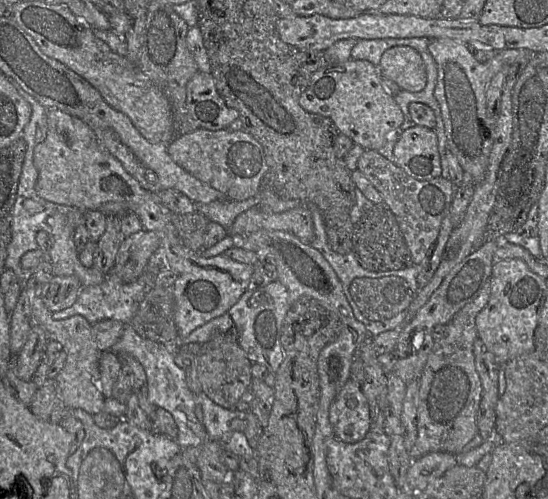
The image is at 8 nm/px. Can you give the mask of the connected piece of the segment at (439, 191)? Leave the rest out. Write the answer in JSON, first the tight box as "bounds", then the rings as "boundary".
{"bounds":[357,149,456,265],"boundary":[[[372,149],[364,150],[357,161],[357,169],[378,191],[382,203],[394,216],[414,265],[421,264],[437,240],[444,217],[450,214],[456,186],[450,179],[441,176],[425,181],[410,177]]]}

